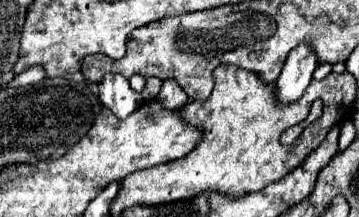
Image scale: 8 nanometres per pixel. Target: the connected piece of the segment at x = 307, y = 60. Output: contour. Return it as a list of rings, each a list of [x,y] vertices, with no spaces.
[[[305,43],[293,49],[285,61],[285,67],[275,81],[275,93],[281,103],[291,103],[303,95],[307,85],[311,83],[313,71],[317,67],[317,55]]]

